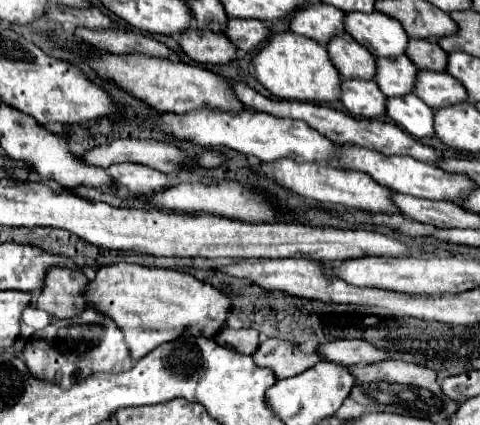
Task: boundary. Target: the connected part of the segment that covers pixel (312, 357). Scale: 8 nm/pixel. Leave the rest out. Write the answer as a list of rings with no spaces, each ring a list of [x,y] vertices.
[[[269,338],[253,354],[253,360],[257,366],[273,368],[275,376],[279,376],[281,380],[305,372],[307,368],[323,360],[323,356],[319,356],[319,352],[301,352],[299,346],[293,342]]]

